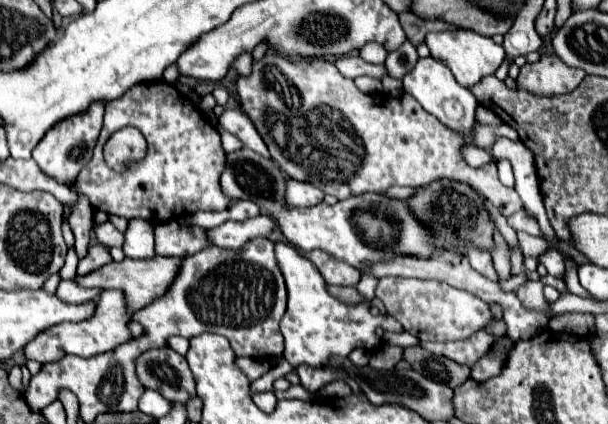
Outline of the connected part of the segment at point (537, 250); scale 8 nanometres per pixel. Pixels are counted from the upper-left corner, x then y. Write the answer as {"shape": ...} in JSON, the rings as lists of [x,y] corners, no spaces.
{"shape":[[[518,231],[518,239],[520,239],[520,249],[522,249],[524,257],[526,257],[526,255],[538,257],[542,251],[548,249],[548,245],[546,245],[544,239],[540,239],[540,237],[532,237],[532,235],[524,233],[524,231]]]}

